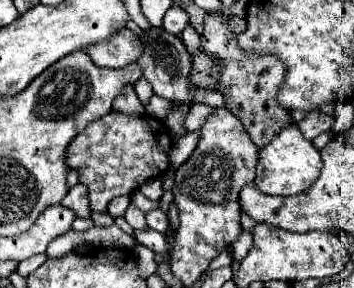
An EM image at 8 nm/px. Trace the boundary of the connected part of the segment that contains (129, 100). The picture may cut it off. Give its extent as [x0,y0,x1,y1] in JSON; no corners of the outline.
[112,86,144,114]

